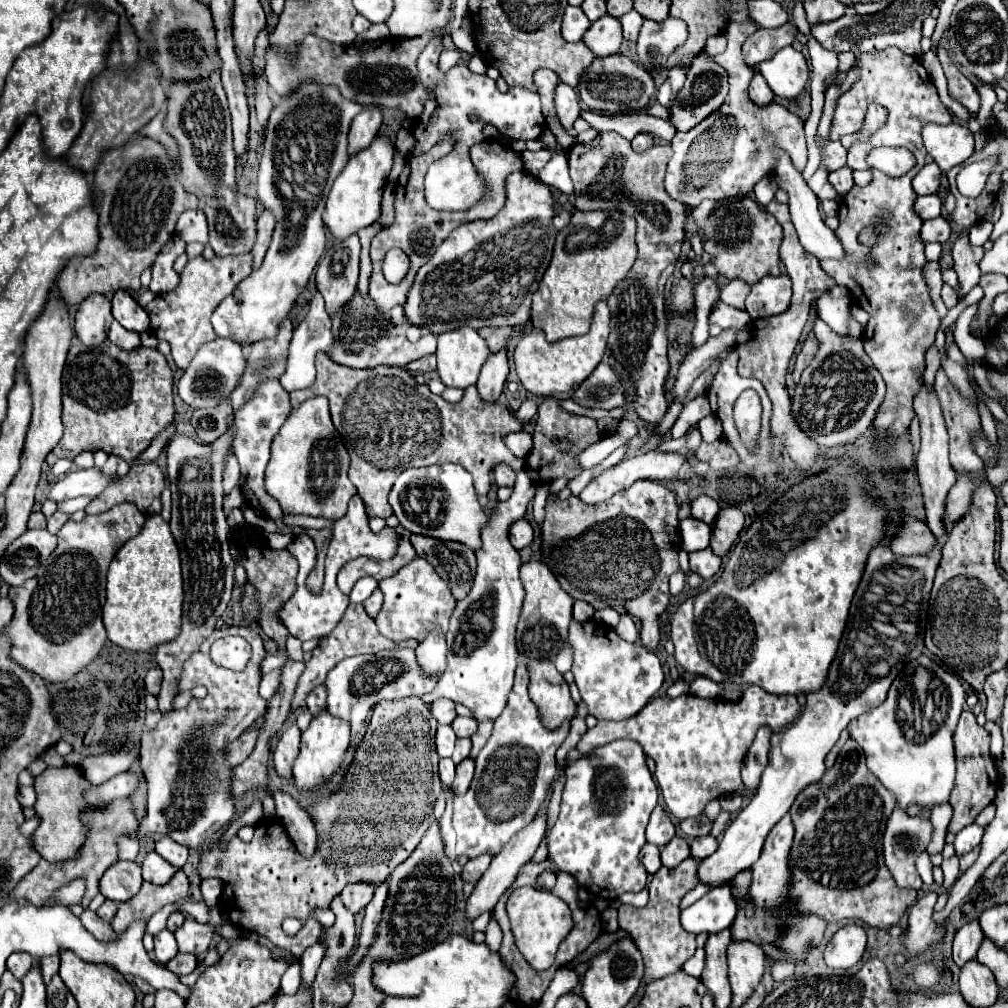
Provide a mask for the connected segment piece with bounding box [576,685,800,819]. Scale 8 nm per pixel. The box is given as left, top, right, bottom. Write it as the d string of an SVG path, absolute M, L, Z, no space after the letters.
M756 685L746 687L736 703L700 699L690 693L676 699L660 695L636 717L624 721L598 721L596 727L587 730L576 748L588 754L614 739L632 739L640 743L644 753L656 761L654 777L670 813L678 819L686 819L698 817L704 805L722 793L742 793L740 765L758 727L768 725L772 731L780 731L784 725L790 725L798 713L800 705L794 695L772 695Z

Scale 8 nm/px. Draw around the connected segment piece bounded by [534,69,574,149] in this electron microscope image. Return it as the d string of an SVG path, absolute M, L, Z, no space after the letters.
M538 69L534 73L534 85L538 87L538 95L542 99L542 113L550 127L550 131L556 135L556 139L560 141L560 145L564 145L564 149L572 147L574 137L570 137L560 121L556 121L556 113L554 113L554 87L556 87L558 75L552 69Z

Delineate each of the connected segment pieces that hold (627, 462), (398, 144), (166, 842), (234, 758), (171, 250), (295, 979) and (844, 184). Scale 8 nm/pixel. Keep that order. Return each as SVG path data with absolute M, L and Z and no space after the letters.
M650 449L648 453L642 453L642 455L634 455L634 457L626 457L622 459L618 465L614 465L612 469L604 471L602 475L598 475L596 479L592 479L586 489L578 495L582 501L586 503L600 503L600 501L606 501L610 499L614 493L622 491L622 489L628 489L632 483L636 483L638 479L652 479L652 481L664 481L664 479L672 479L676 477L678 469L682 467L686 455L680 455L680 453L660 453L660 451L654 451Z
M400 129L396 134L395 148L401 154L408 156L408 150L412 153L415 146L415 139L409 131Z
M162 837L158 839L156 843L156 849L154 849L158 855L162 855L166 861L170 861L174 867L182 867L188 859L188 849L178 845L176 841L172 841L170 837Z
M252 727L244 733L244 737L236 739L232 743L232 749L228 751L228 761L232 761L232 767L240 765L256 747L256 739L258 739L258 727Z
M178 235L168 245L162 247L160 255L156 257L154 267L152 267L152 281L150 281L152 293L160 295L160 293L168 293L168 291L176 289L176 285L180 283L180 275L172 269L172 263L185 250L186 243Z
M294 961L294 963L286 969L286 973L282 975L282 993L294 995L294 993L298 991L298 987L300 987L300 963Z
M844 165L844 167L836 169L836 171L832 171L832 173L828 175L828 181L834 185L834 189L836 189L840 195L846 195L846 193L852 189L852 185L854 185L852 173L854 173L854 171L852 171L848 165Z

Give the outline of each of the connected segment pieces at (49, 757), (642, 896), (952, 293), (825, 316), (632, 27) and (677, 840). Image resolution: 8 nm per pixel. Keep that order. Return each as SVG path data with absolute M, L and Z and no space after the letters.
M52 747L40 757L48 767L64 767L66 765L66 761L64 761L64 757L60 757Z
M642 889L638 893L624 893L618 897L622 903L634 905L634 907L644 907L648 903L648 889Z
M948 283L942 285L942 301L946 303L948 309L952 309L952 307L958 303L958 293L956 293L956 289L952 289Z
M834 283L834 285L832 285L824 295L820 295L818 301L816 301L818 317L820 317L828 327L832 327L836 333L848 335L848 329L846 329L848 303L850 303L848 289Z
M630 11L626 13L622 19L622 29L624 29L624 39L628 41L636 41L638 39L638 31L640 31L640 25L644 23L644 17L638 13L638 11Z
M674 837L668 845L662 847L662 865L676 867L690 855L690 845L684 837Z

